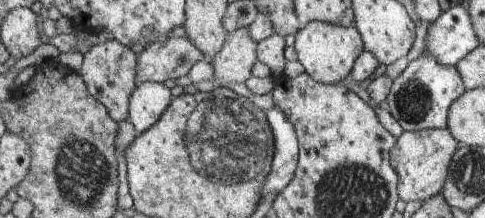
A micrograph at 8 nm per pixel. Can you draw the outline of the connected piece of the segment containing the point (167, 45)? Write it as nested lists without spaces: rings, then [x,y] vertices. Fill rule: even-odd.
[[[187,37],[151,41],[137,54],[136,82],[177,79],[202,60],[202,53]]]

